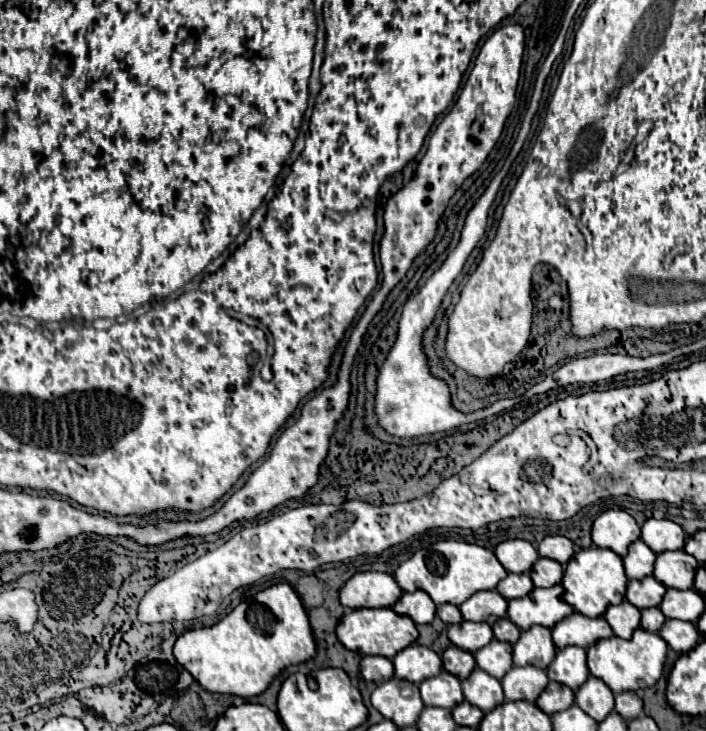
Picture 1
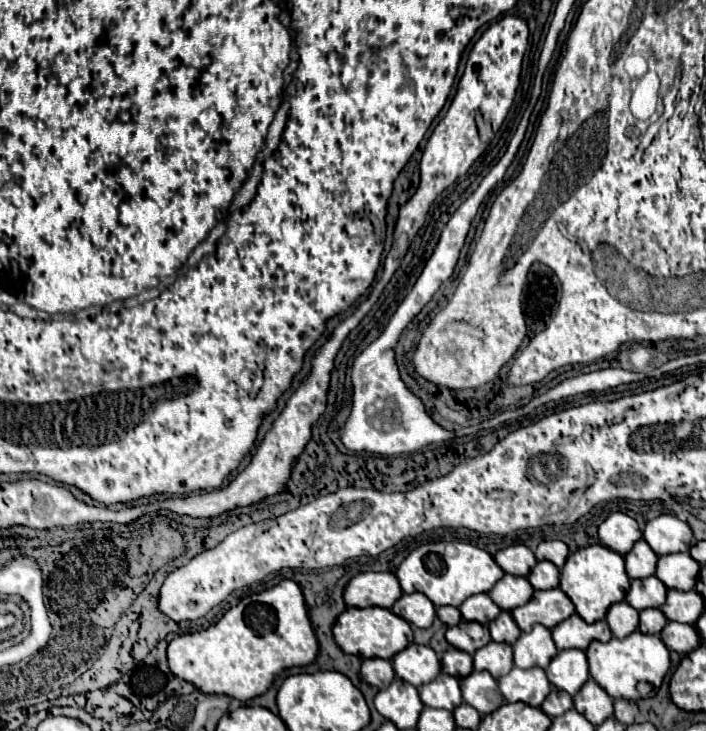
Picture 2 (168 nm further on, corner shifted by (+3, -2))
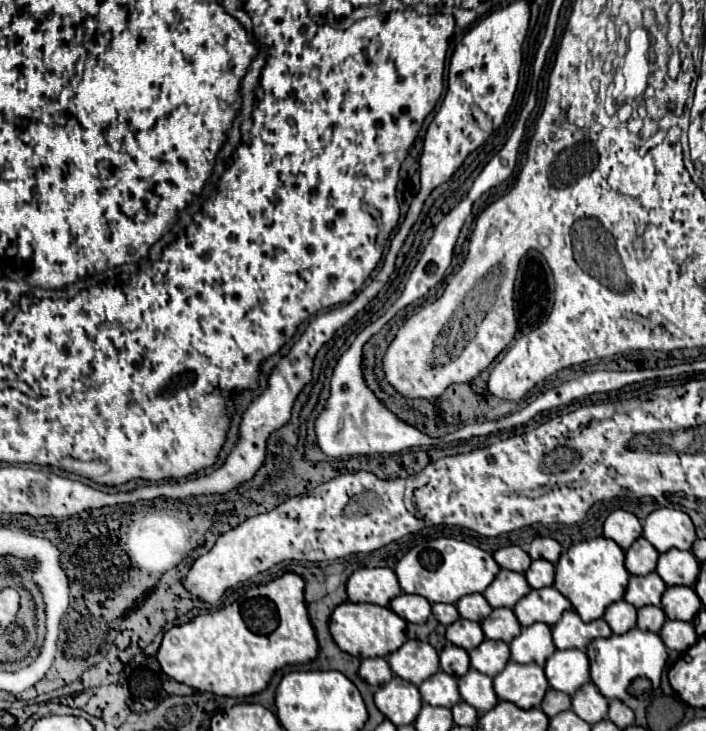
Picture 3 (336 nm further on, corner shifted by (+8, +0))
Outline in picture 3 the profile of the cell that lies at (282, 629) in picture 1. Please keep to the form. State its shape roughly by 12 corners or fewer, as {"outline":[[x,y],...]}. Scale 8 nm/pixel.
{"outline":[[304,581],[164,633],[162,671],[220,697],[262,693],[318,655]]}

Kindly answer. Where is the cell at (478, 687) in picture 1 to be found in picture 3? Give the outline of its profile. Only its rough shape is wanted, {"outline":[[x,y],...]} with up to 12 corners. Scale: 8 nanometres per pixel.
{"outline":[[476,669],[458,677],[462,699],[480,715],[498,703],[492,677]]}

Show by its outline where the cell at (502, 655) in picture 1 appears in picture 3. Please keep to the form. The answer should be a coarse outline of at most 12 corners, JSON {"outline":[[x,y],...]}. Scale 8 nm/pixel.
{"outline":[[484,639],[474,647],[470,665],[488,677],[510,661],[504,641]]}

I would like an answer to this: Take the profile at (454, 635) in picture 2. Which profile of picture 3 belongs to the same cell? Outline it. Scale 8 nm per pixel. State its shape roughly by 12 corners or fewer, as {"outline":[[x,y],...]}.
{"outline":[[458,619],[446,639],[466,651],[484,641],[480,623]]}

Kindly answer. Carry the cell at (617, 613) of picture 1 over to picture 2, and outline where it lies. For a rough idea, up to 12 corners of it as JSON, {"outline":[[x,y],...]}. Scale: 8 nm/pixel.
{"outline":[[629,603],[611,605],[605,621],[623,639],[639,627],[639,611]]}

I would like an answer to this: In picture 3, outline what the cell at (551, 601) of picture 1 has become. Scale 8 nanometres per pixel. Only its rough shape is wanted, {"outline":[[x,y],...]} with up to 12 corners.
{"outline":[[532,589],[514,613],[522,627],[556,625],[572,603],[558,589]]}

